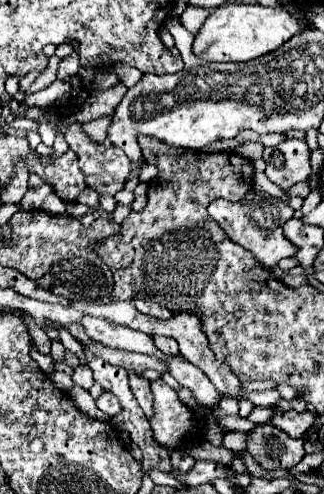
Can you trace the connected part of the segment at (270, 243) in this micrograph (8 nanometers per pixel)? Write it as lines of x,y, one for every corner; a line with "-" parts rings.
254,187
244,195
244,199
240,201
228,201
228,199
214,199
208,205
208,215
226,231
226,235
242,245
244,249
248,249
258,263
262,263
264,267
276,267
276,263
284,257
292,257
296,253
296,247
284,237
282,233
282,225
292,219
294,209
278,199
272,197
268,193
260,193

